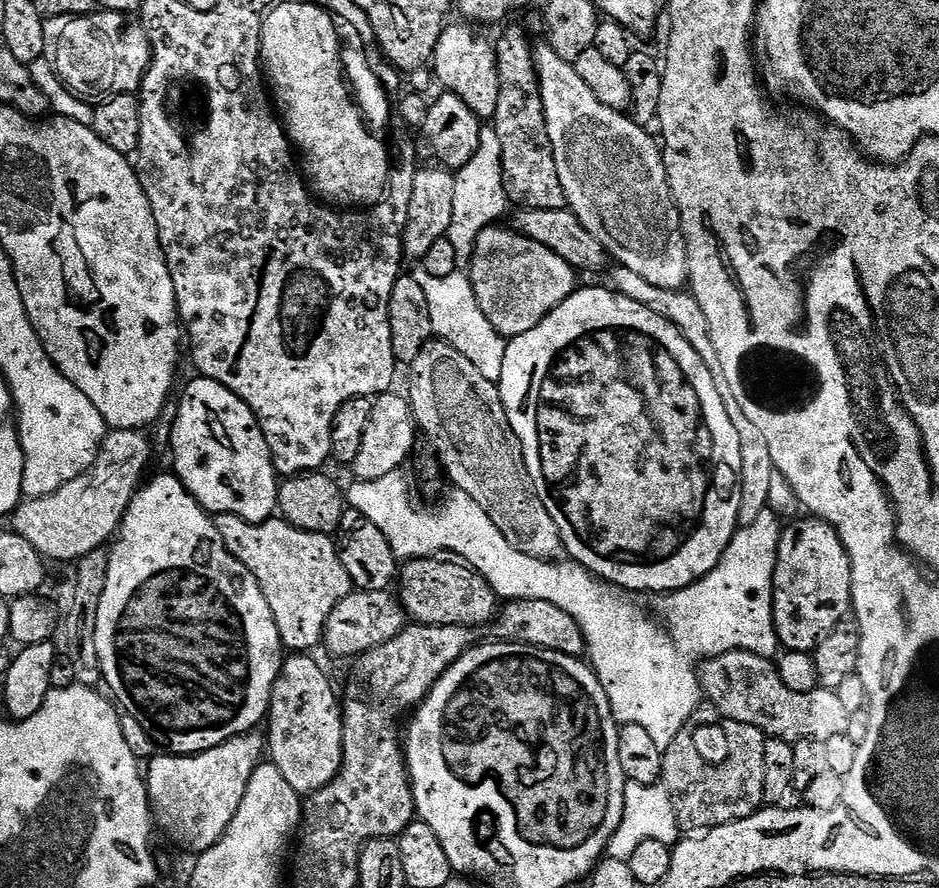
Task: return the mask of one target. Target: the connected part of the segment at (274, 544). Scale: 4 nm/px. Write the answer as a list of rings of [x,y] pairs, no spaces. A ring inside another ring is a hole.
[[[219,514],[215,517],[216,529],[222,536],[222,542],[258,578],[258,586],[262,586],[262,594],[266,594],[266,602],[270,602],[270,614],[274,614],[280,642],[285,649],[296,654],[308,654],[315,644],[324,639],[324,627],[338,602],[353,592],[352,579],[346,574],[346,566],[342,566],[340,552],[336,549],[336,541],[331,535],[323,536],[317,532],[303,532],[287,524],[283,518],[273,518],[261,524],[251,524],[234,514]]]

